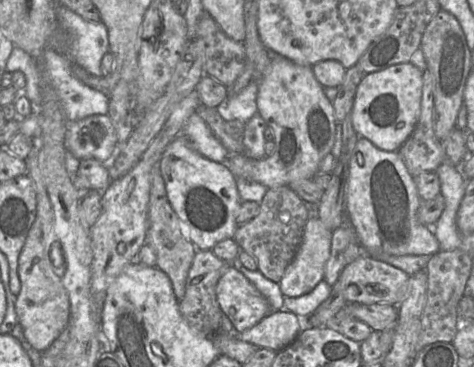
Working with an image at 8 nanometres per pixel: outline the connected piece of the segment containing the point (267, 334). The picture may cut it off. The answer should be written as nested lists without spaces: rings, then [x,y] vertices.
[[[271,311],[256,325],[236,333],[234,337],[257,347],[281,351],[296,339],[305,326],[305,318],[290,311]]]

